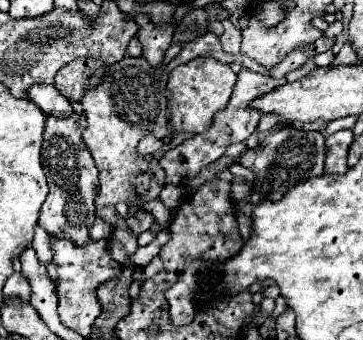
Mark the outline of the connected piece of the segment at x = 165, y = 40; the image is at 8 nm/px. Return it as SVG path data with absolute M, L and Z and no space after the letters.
M147 16L137 18L137 24L139 24L137 38L143 44L143 58L153 66L153 70L157 70L163 64L165 52L167 52L167 48L171 44L173 26L157 28L157 26L153 26L149 22Z

